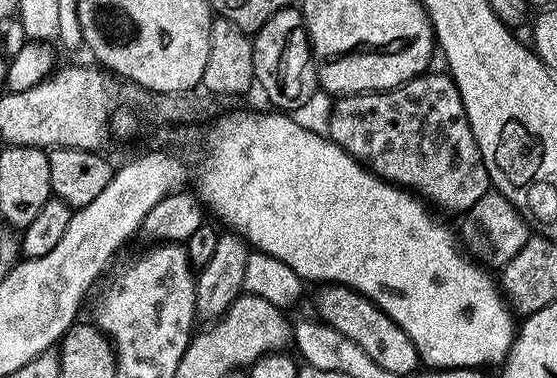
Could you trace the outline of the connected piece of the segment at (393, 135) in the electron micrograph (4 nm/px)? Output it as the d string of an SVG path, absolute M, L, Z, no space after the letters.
M433 71L414 76L406 84L389 88L386 92L354 92L342 95L338 99L341 101L334 106L333 113L329 116L327 136L348 156L365 165L374 176L424 198L430 205L438 204L449 212L464 214L483 195L490 192L489 171L485 168L469 120L465 117L465 107L457 83L444 71Z

